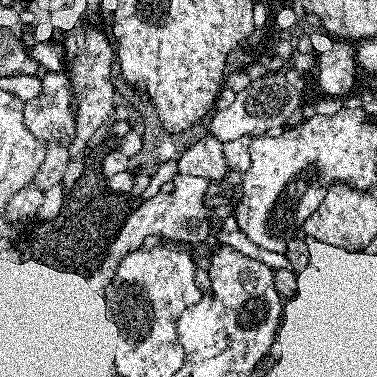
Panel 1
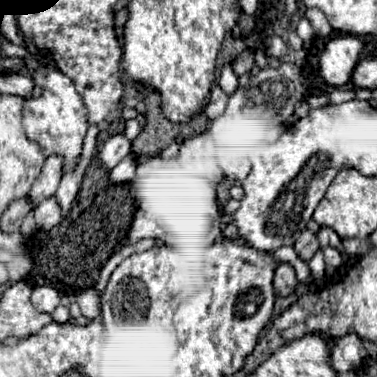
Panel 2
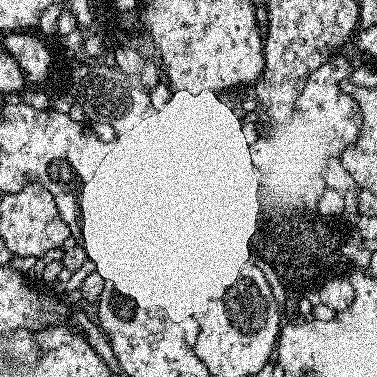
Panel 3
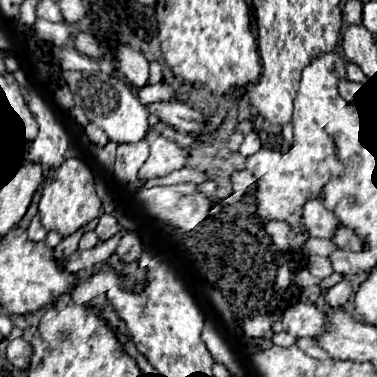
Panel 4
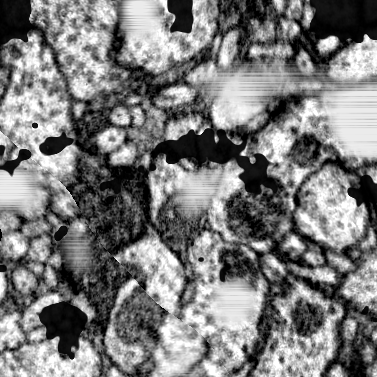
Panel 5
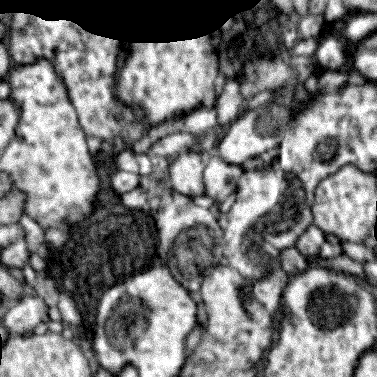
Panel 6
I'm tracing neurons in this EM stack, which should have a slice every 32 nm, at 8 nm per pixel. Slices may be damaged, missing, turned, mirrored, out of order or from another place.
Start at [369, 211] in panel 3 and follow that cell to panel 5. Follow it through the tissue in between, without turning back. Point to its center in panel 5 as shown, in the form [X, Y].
[10, 221]

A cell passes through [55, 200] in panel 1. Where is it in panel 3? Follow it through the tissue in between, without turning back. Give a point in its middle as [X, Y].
[330, 204]

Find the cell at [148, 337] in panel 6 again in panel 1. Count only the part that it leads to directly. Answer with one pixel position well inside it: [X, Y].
[142, 320]

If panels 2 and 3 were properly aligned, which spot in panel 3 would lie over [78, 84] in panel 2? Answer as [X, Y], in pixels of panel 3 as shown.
[303, 82]

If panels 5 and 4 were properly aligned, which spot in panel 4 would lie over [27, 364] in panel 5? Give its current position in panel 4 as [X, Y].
[324, 376]

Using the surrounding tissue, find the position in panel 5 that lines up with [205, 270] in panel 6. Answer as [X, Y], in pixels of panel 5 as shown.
[191, 235]

